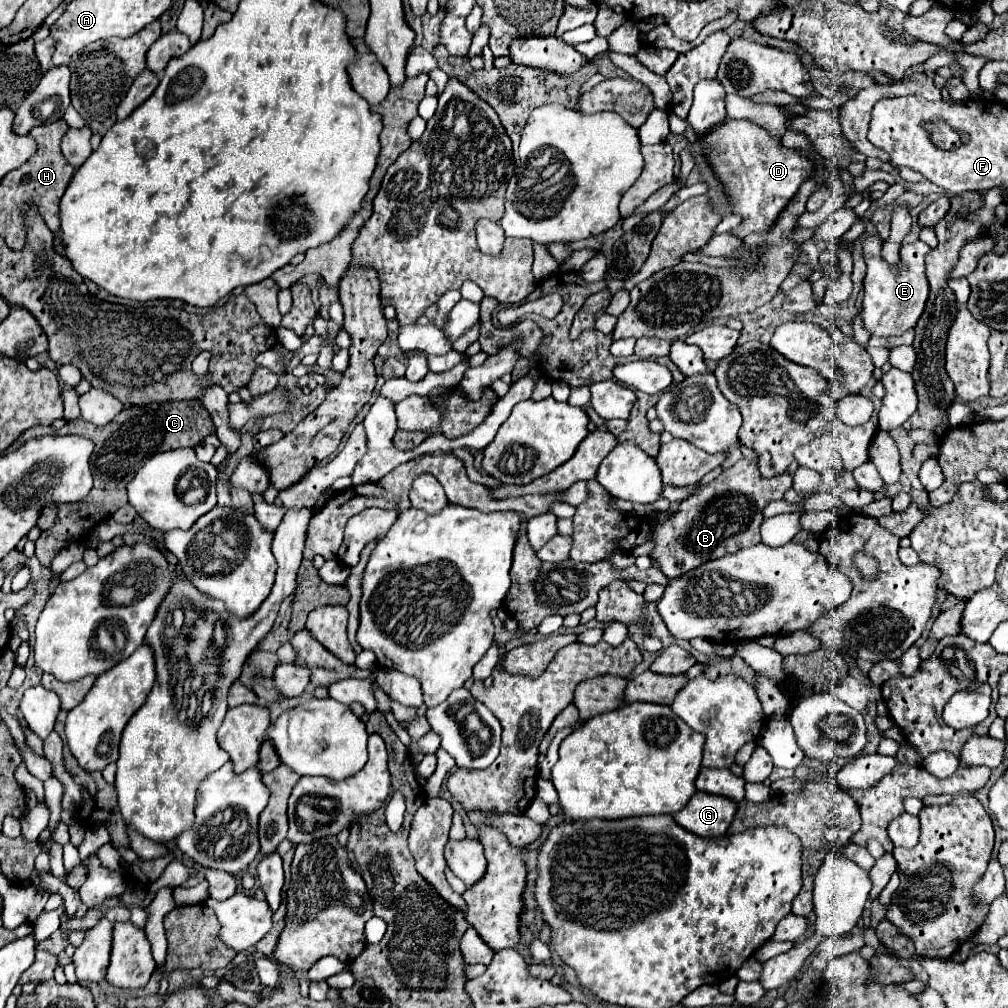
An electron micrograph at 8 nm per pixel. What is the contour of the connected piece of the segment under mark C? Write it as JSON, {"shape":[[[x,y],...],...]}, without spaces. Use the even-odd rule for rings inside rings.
{"shape":[[[198,399],[124,407],[104,427],[84,423],[84,419],[74,419],[74,421],[68,421],[62,429],[32,427],[32,429],[24,431],[18,437],[18,443],[12,445],[8,451],[14,451],[20,443],[26,443],[28,439],[42,437],[42,435],[82,435],[82,437],[94,441],[94,453],[90,457],[94,487],[80,503],[58,503],[56,505],[56,511],[58,511],[56,523],[48,531],[42,531],[42,535],[36,541],[36,557],[40,559],[40,563],[44,567],[50,567],[58,549],[64,549],[66,545],[70,545],[74,541],[80,541],[82,535],[90,533],[92,527],[96,527],[102,519],[108,519],[118,507],[126,505],[128,503],[126,483],[144,465],[144,461],[148,461],[154,453],[162,453],[162,451],[178,449],[178,447],[196,447],[202,437],[206,437],[214,431],[216,429],[212,427],[212,419],[210,419],[206,407]]]}

